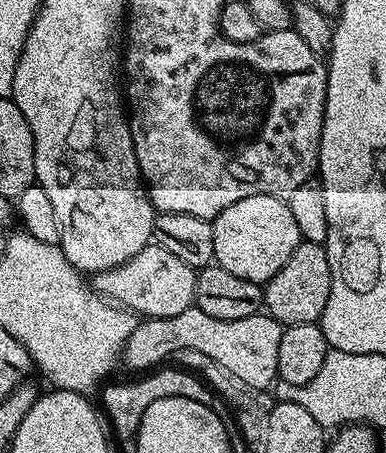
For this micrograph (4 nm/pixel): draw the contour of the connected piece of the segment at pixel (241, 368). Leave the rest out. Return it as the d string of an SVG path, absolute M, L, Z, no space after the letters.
M192 305L185 309L185 313L177 313L177 317L144 318L136 322L133 333L123 346L121 359L135 373L143 373L166 364L181 349L197 349L197 353L205 353L205 357L217 361L221 369L229 369L229 373L245 381L245 385L267 389L277 379L277 349L281 345L283 328L282 323L266 313L225 321L209 317L209 313Z

